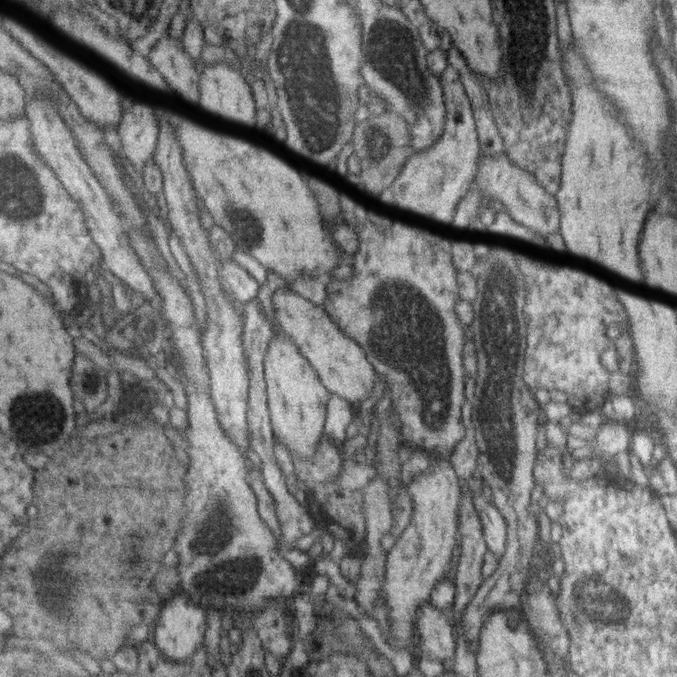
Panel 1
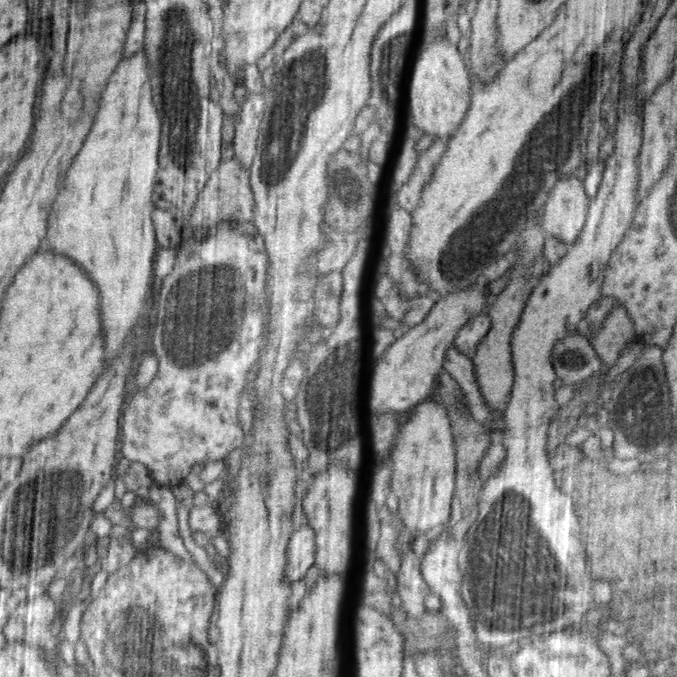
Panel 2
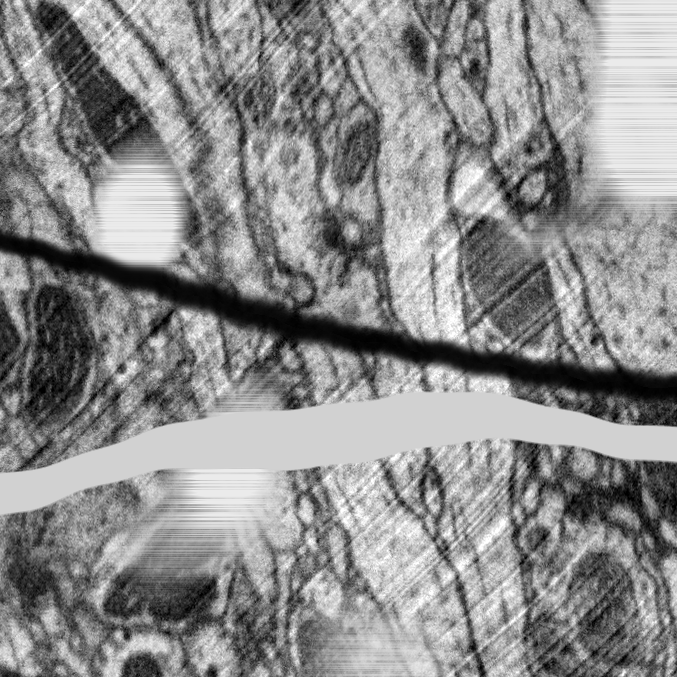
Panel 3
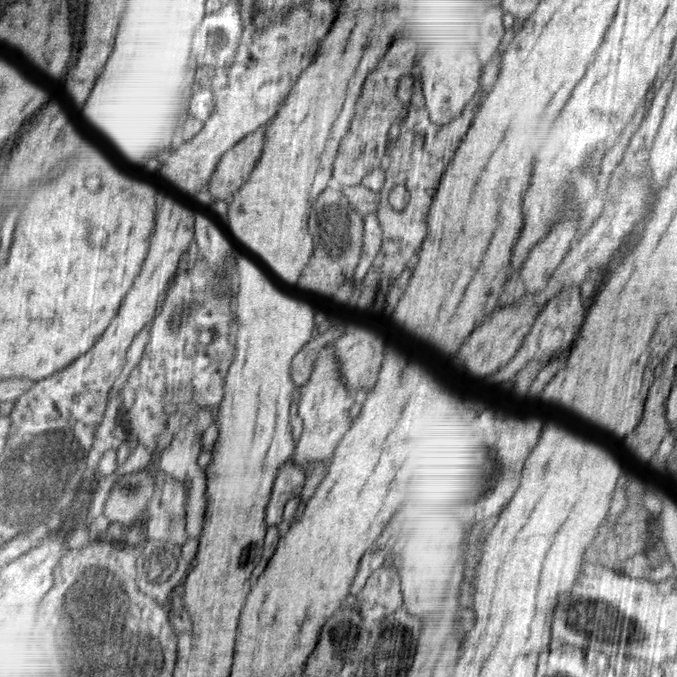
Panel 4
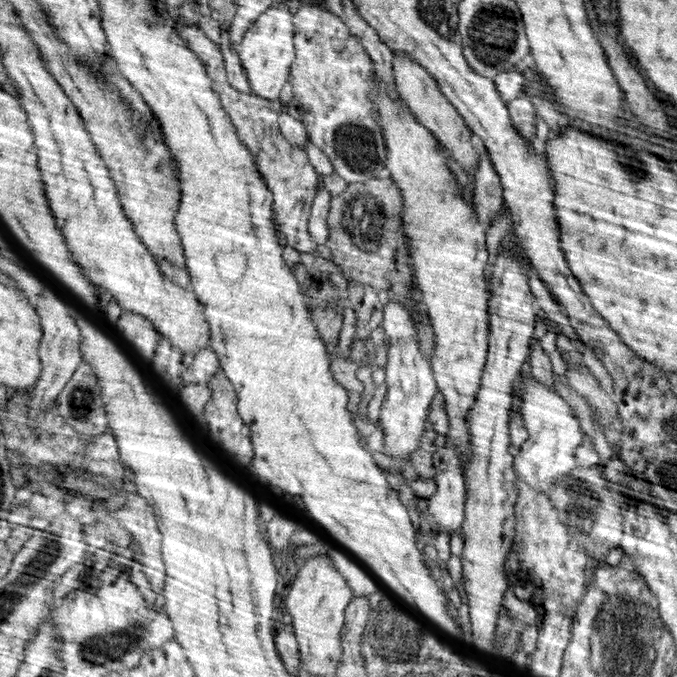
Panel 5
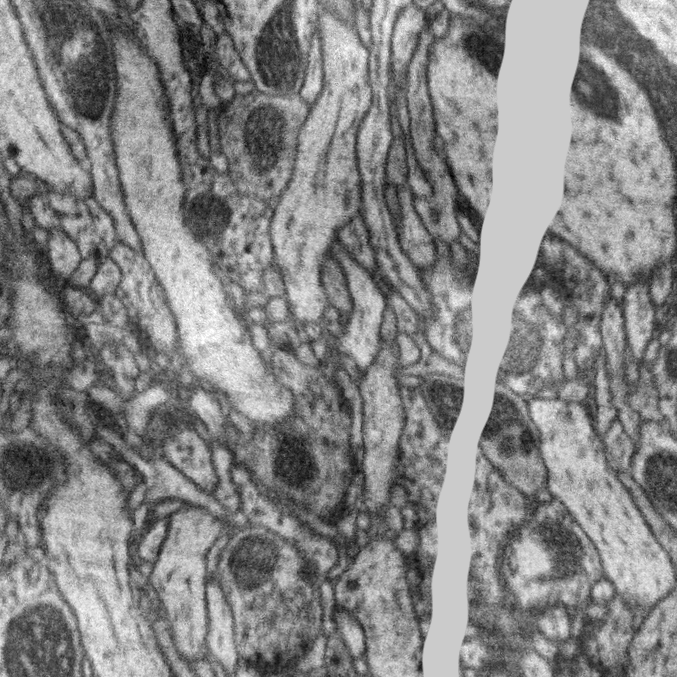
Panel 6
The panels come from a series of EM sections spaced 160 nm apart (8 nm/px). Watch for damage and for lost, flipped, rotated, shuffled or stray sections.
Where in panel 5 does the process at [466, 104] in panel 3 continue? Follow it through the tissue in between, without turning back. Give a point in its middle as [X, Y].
[415, 86]

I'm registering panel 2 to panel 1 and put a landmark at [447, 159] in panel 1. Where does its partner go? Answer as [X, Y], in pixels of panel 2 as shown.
[269, 191]

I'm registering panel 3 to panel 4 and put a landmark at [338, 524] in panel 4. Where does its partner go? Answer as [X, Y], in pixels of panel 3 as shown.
[369, 501]

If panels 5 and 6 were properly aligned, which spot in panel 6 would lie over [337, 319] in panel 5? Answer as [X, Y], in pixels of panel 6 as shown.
[230, 222]

